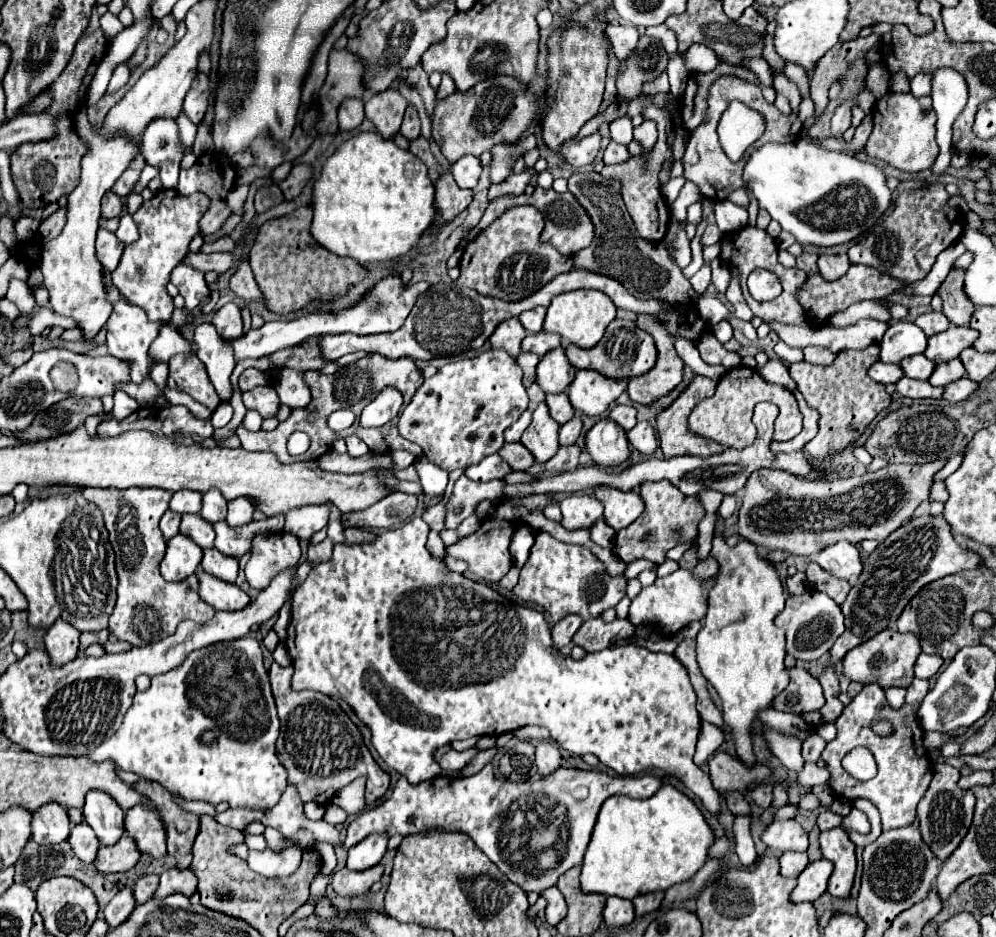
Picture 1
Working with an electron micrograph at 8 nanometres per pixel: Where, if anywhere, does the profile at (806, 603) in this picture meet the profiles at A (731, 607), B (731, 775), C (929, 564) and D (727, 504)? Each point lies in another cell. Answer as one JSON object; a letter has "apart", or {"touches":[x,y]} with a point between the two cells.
{"A":{"touches":[780,627]},"B":"apart","C":{"touches":[843,630]},"D":"apart"}

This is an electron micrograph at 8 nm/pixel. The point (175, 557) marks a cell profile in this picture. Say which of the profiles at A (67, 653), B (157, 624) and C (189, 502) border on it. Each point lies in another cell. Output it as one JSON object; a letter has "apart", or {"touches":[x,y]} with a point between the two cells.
{"A":"apart","B":{"touches":[161,572]},"C":"apart"}

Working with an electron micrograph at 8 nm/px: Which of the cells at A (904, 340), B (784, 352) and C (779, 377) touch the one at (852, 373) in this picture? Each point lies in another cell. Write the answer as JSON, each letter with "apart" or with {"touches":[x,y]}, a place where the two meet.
{"A":{"touches":[879,351]},"B":{"touches":[796,361]},"C":{"touches":[791,376]}}

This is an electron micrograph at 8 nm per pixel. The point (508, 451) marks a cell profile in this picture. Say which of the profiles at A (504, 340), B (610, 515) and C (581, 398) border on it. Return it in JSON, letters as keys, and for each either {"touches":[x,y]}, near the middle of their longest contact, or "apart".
{"A":"apart","B":"apart","C":"apart"}

